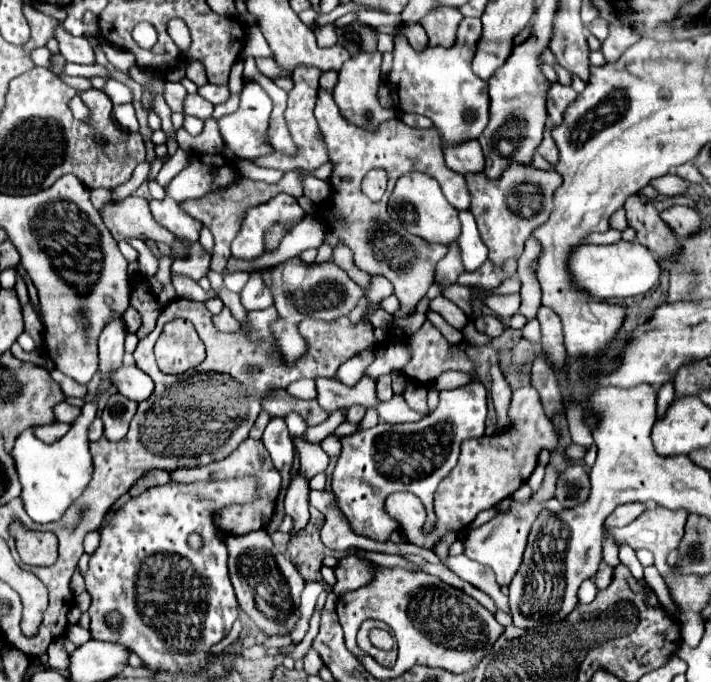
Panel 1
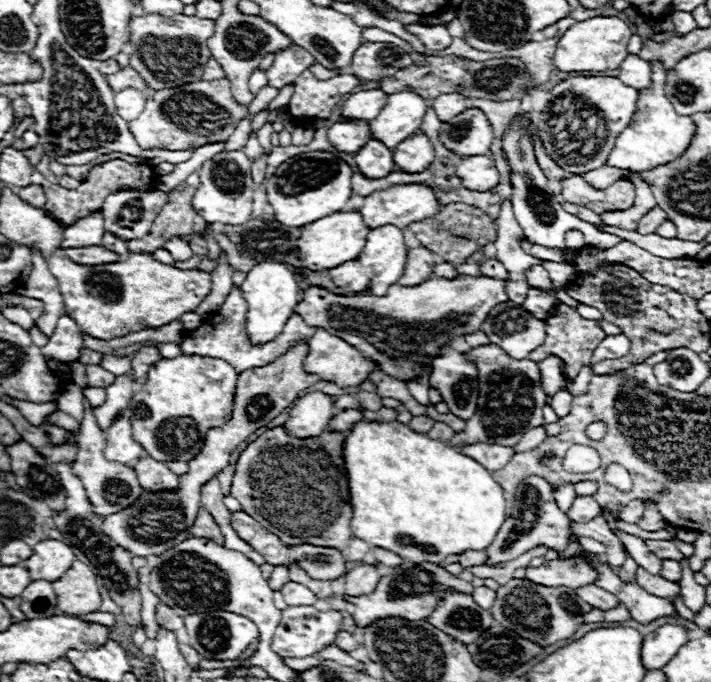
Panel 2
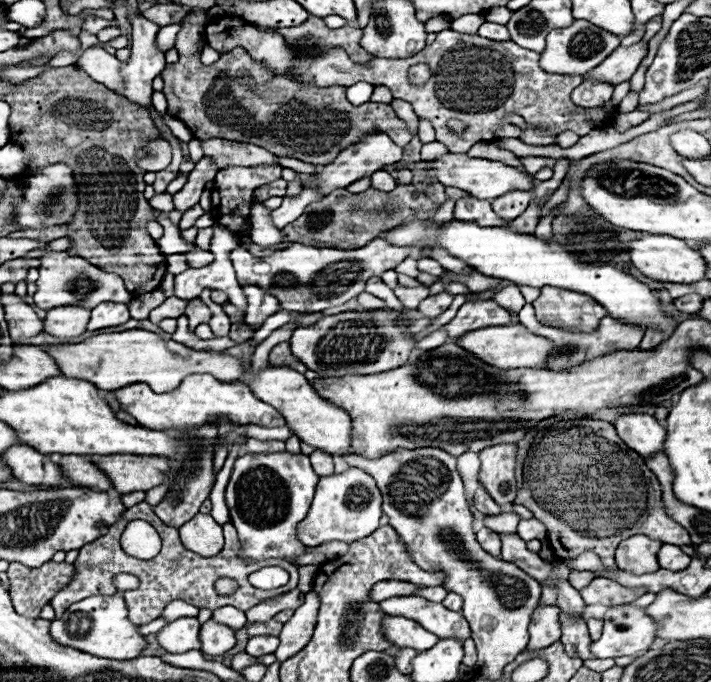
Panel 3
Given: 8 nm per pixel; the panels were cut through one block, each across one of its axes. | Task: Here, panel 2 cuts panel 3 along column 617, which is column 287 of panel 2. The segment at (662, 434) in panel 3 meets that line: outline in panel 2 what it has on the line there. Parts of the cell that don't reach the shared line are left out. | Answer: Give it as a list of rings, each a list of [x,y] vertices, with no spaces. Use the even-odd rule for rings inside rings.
[[[310,392],[304,398],[298,398],[290,418],[286,420],[284,428],[290,436],[296,438],[314,438],[322,434],[330,420],[338,414],[334,406],[334,398],[324,392]]]

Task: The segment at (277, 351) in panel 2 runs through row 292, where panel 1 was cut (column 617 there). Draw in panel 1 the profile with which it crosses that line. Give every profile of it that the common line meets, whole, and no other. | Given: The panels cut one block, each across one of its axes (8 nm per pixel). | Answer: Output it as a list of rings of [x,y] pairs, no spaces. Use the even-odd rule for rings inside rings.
[[[610,228],[610,230],[604,232],[604,234],[592,234],[592,236],[590,236],[590,242],[592,242],[592,244],[614,244],[614,242],[618,242],[620,238],[622,238],[622,232]]]

